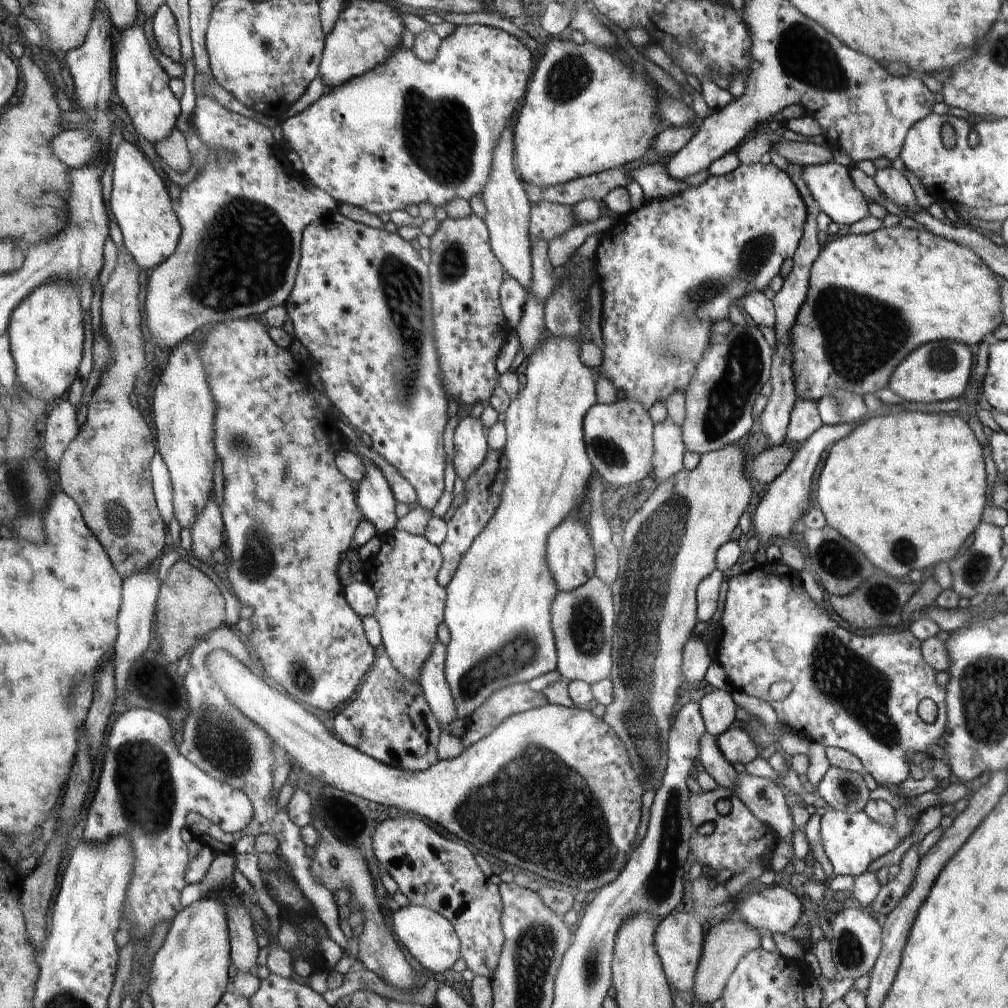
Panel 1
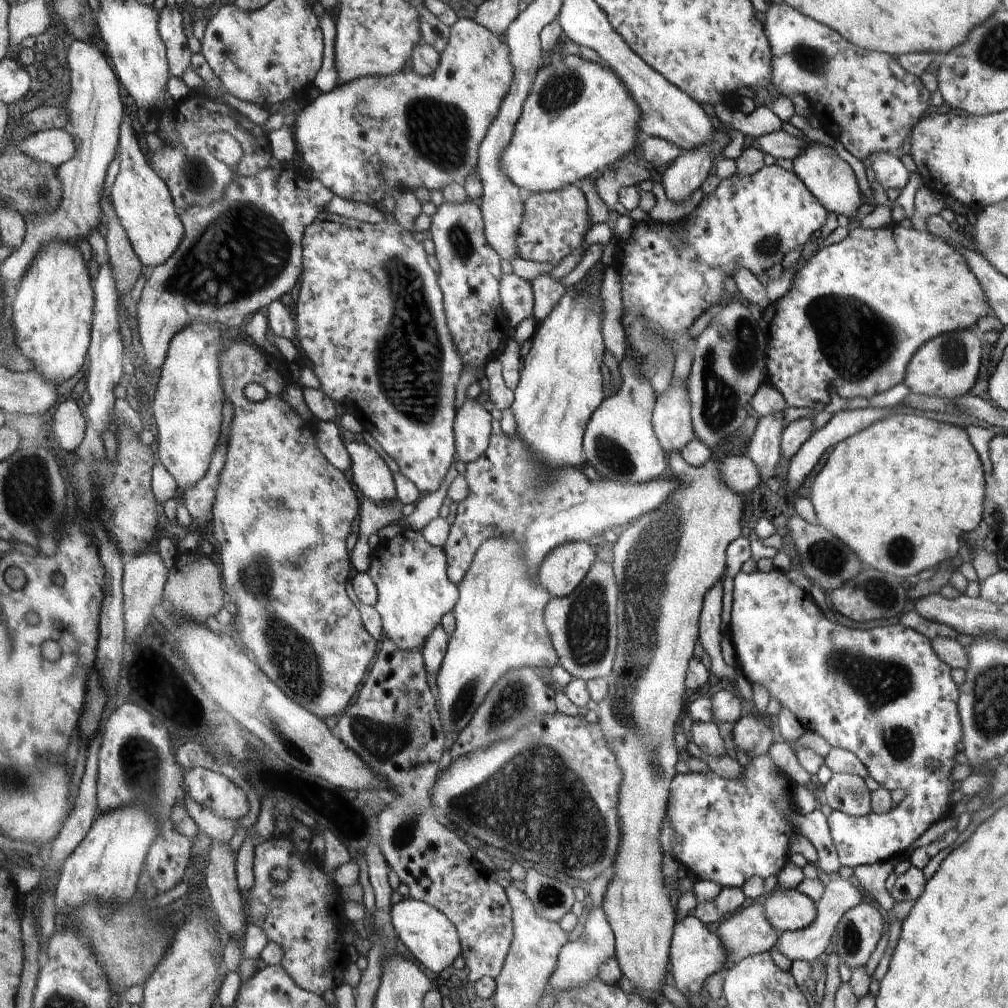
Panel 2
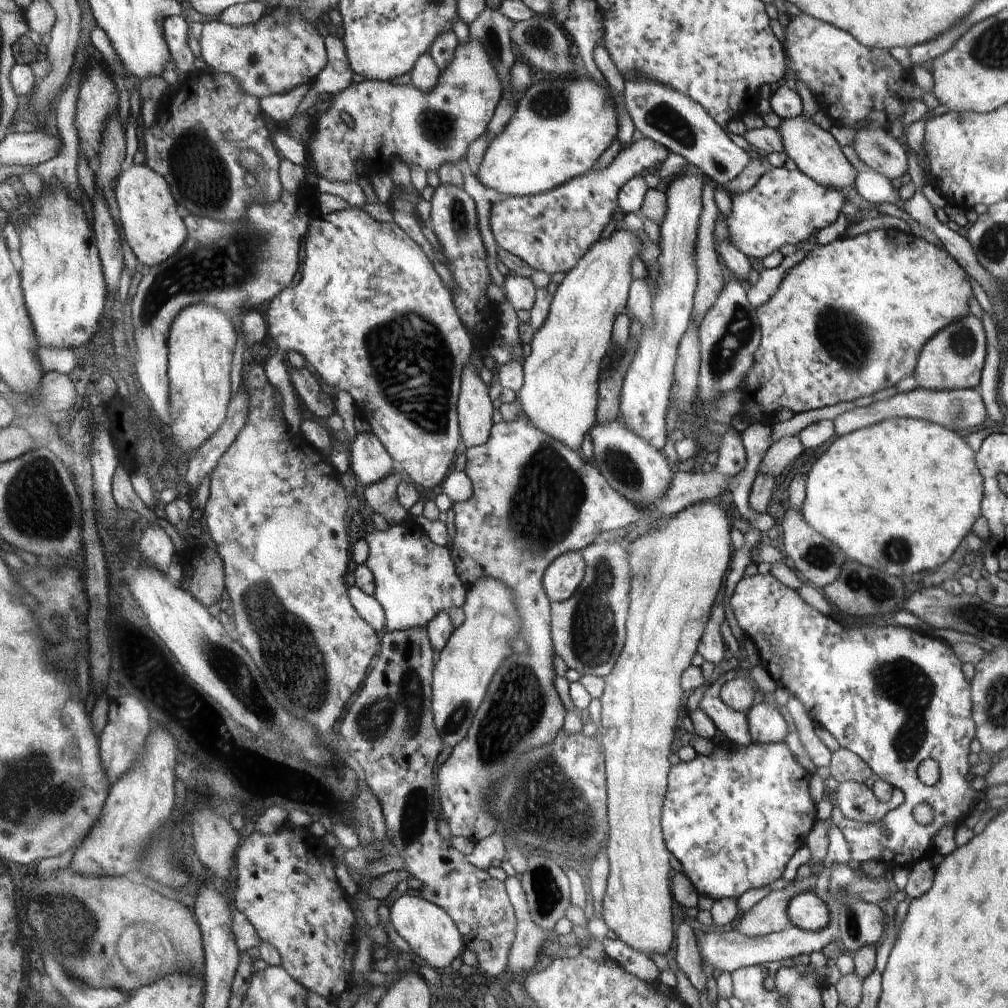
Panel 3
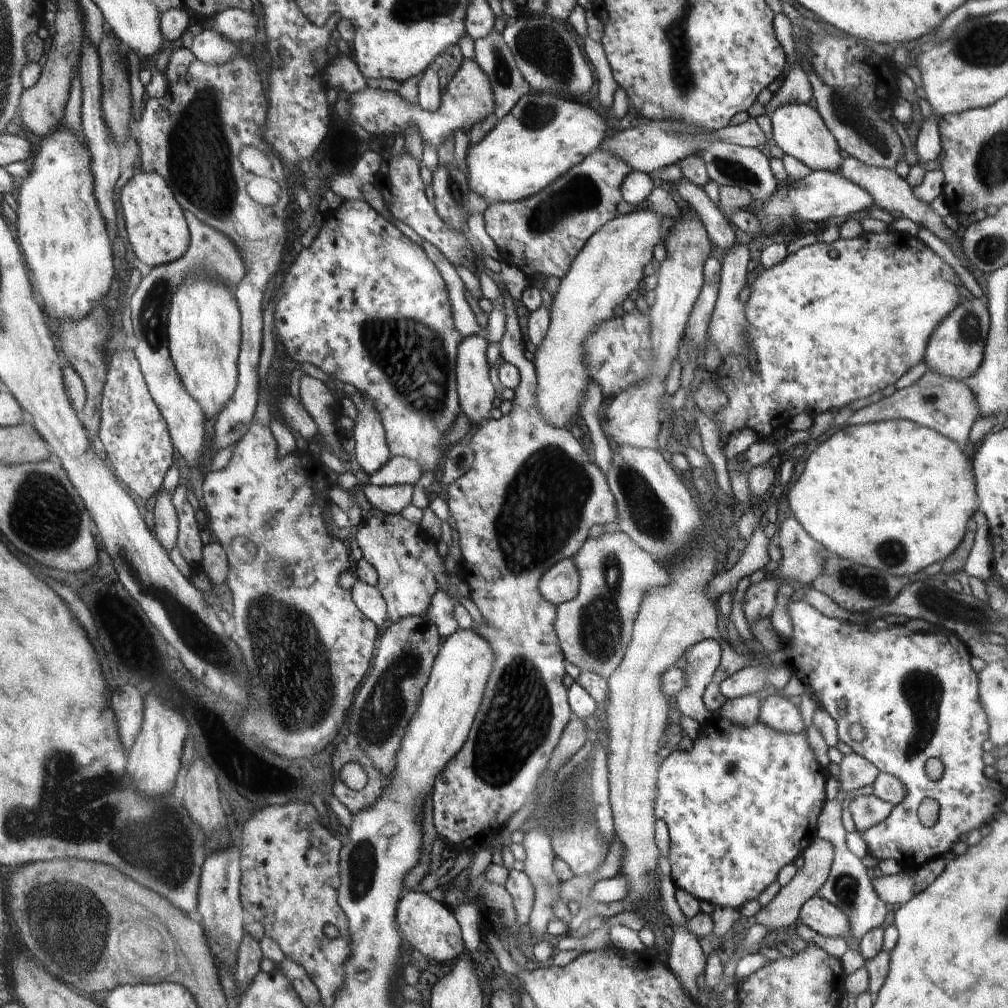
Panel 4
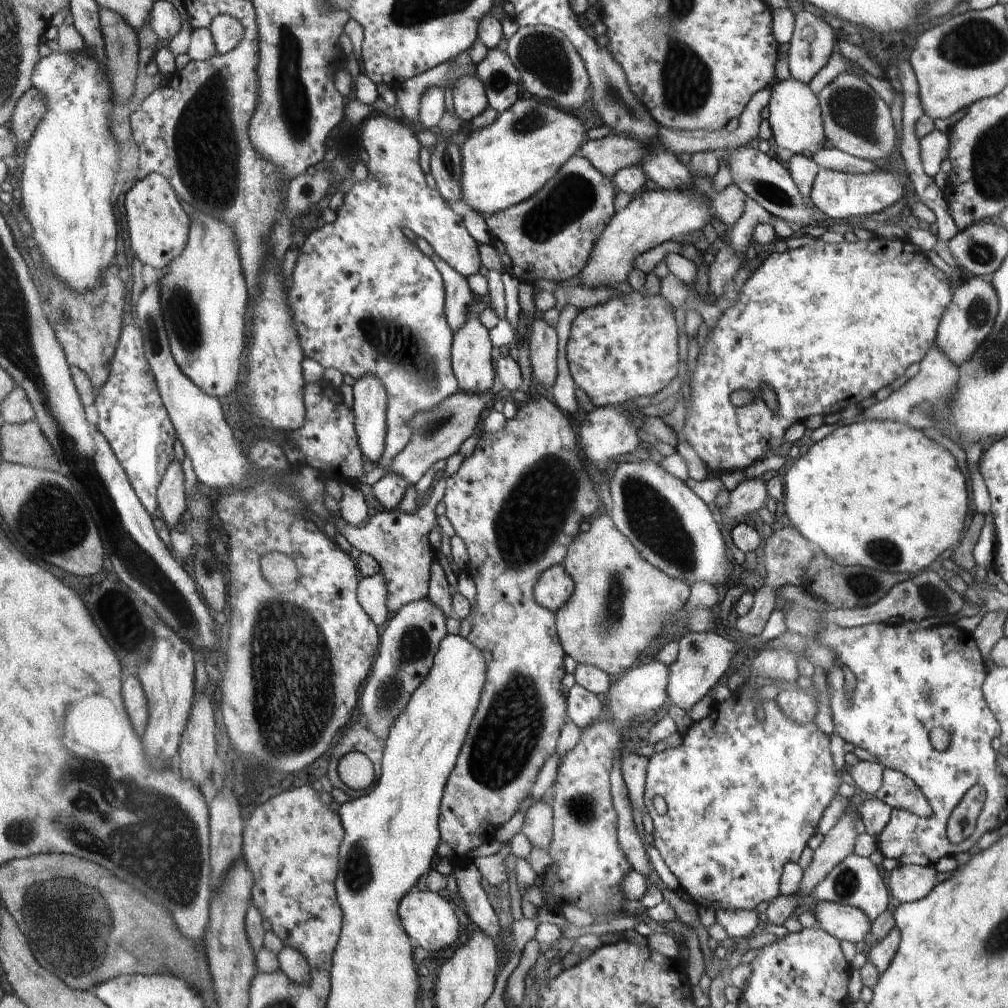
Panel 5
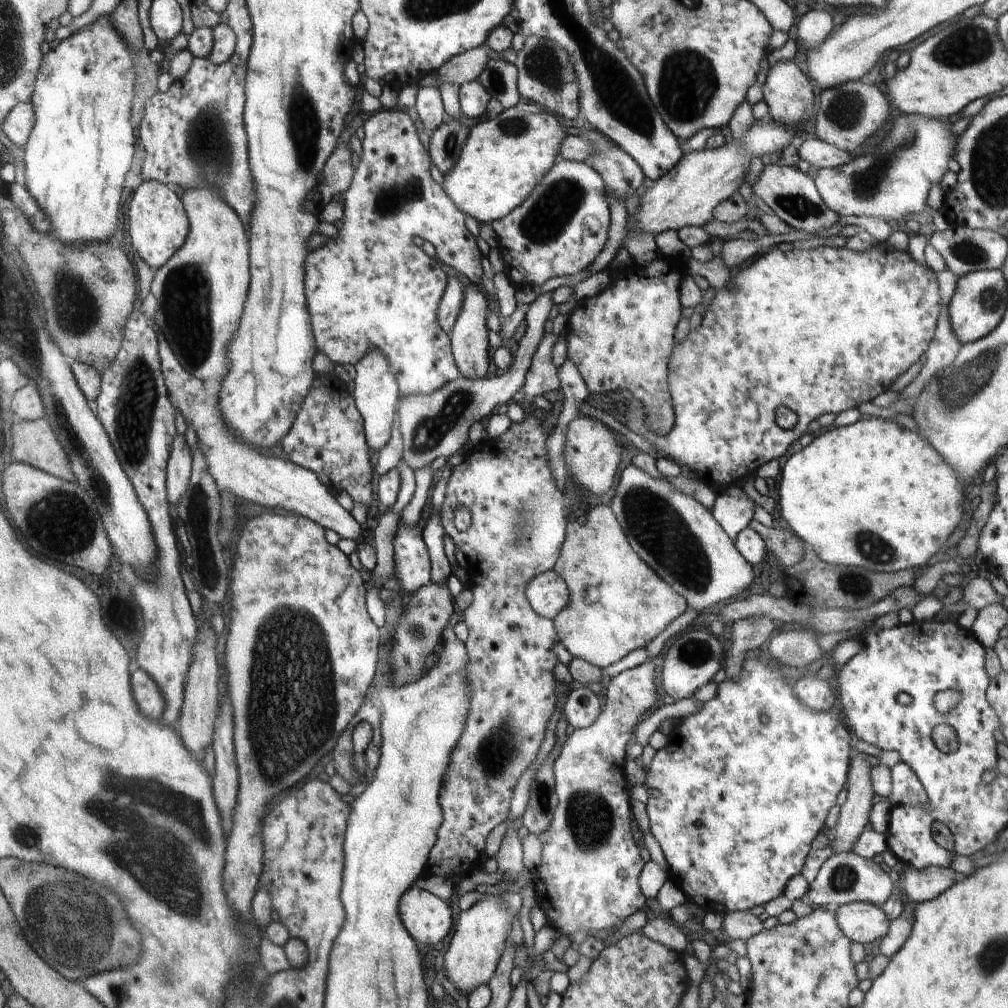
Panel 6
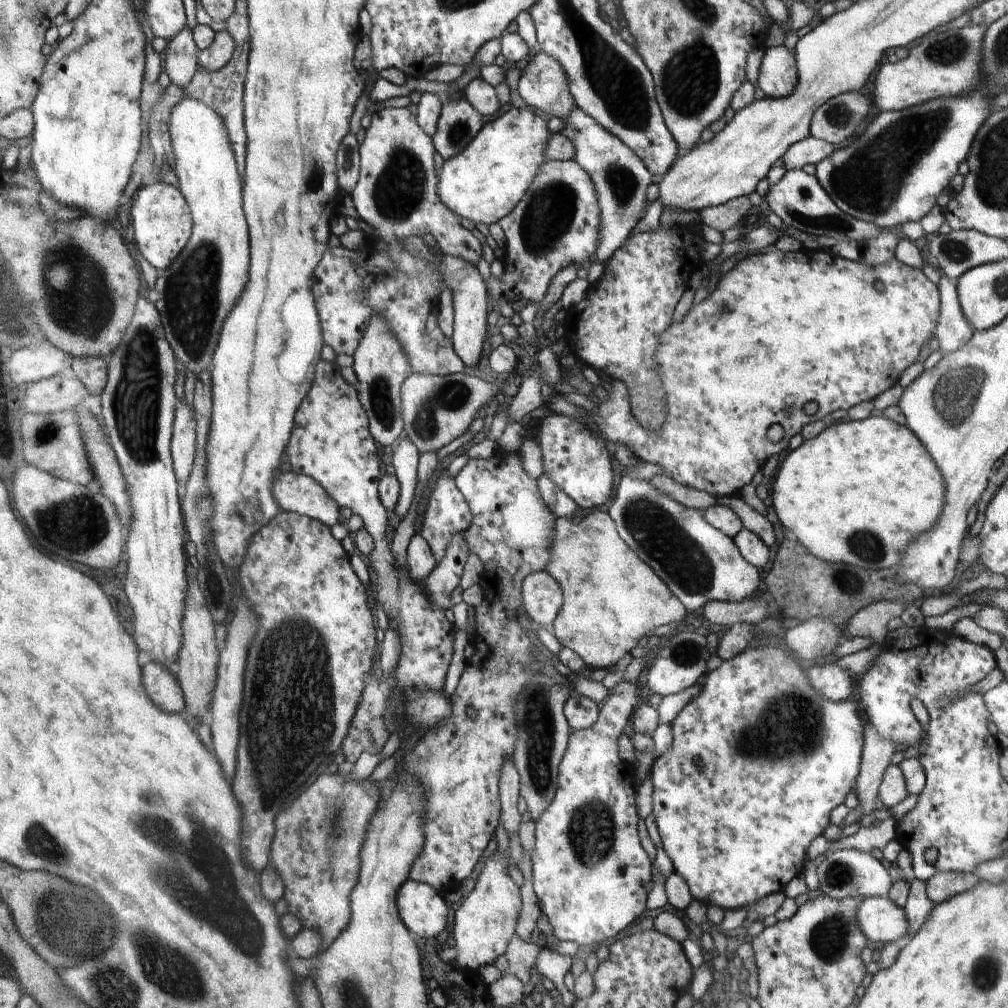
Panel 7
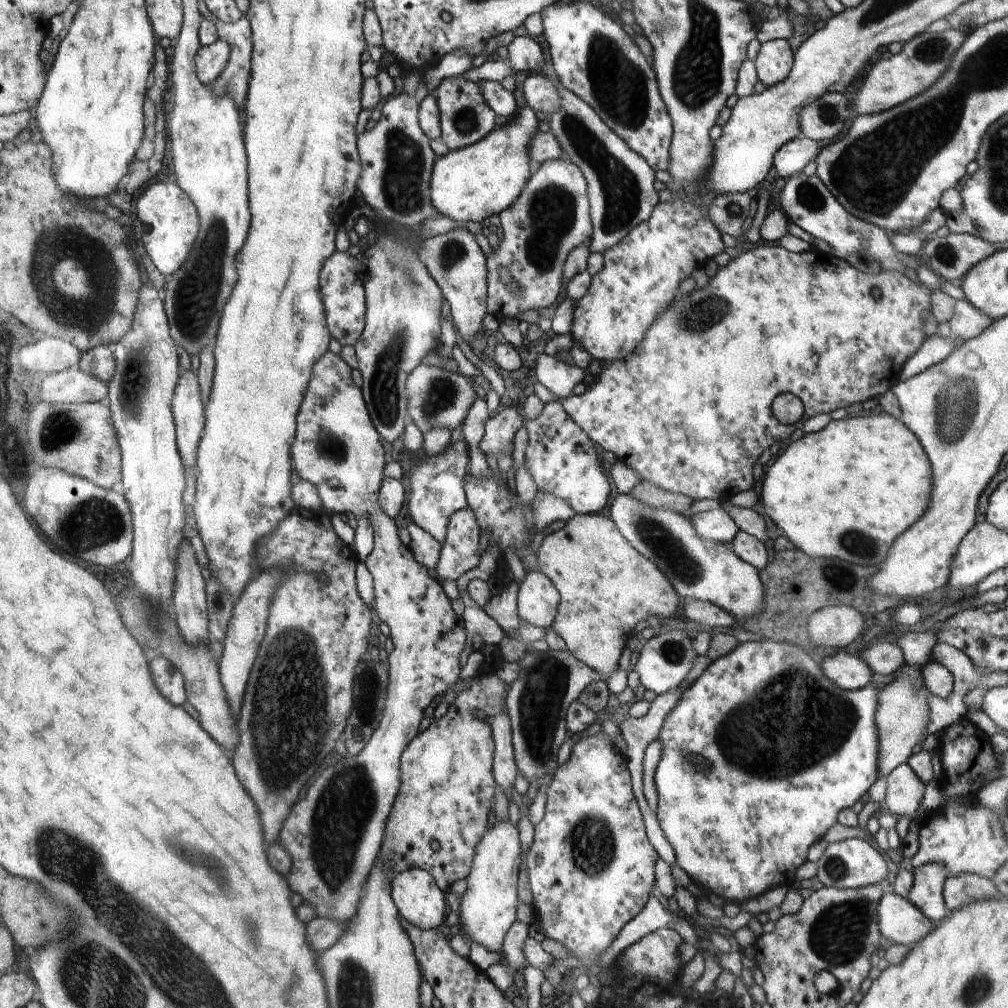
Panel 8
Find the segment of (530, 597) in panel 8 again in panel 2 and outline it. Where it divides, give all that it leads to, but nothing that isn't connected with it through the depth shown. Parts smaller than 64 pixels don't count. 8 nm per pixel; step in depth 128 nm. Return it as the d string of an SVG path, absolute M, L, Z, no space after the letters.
M566 542L552 550L538 568L537 582L552 597L564 598L582 584L598 554L592 542Z

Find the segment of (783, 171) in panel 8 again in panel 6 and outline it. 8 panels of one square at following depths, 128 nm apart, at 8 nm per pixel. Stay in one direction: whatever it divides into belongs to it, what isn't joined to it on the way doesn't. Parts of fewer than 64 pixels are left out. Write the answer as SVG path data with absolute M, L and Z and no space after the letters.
M818 137L807 138L797 151L802 160L819 168L837 169L839 166L846 166L850 160L854 160L849 152L821 141Z

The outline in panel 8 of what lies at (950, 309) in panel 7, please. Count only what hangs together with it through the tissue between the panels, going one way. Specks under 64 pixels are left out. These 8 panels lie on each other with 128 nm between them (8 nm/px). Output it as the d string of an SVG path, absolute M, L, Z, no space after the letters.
M956 300L954 315L948 320L950 336L958 342L976 338L993 320L967 300Z

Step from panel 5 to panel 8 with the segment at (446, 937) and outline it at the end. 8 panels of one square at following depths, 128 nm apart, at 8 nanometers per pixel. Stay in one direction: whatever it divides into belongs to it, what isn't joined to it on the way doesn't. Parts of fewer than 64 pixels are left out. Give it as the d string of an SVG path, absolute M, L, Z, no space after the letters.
M410 868L395 872L392 894L400 914L420 930L436 928L446 914L443 889L427 870Z

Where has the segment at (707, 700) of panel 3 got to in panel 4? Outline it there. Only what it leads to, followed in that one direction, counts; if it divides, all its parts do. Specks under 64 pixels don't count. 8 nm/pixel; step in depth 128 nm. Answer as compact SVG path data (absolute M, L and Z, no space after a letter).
M764 694L743 695L734 699L727 699L718 712L732 723L753 726L759 718L759 710Z

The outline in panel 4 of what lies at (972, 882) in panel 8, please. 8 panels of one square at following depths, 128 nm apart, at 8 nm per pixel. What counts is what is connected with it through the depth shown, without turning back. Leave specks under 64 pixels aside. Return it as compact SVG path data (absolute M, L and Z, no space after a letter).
M906 870L893 876L876 875L875 890L884 903L904 905L914 895L914 884L911 874Z

